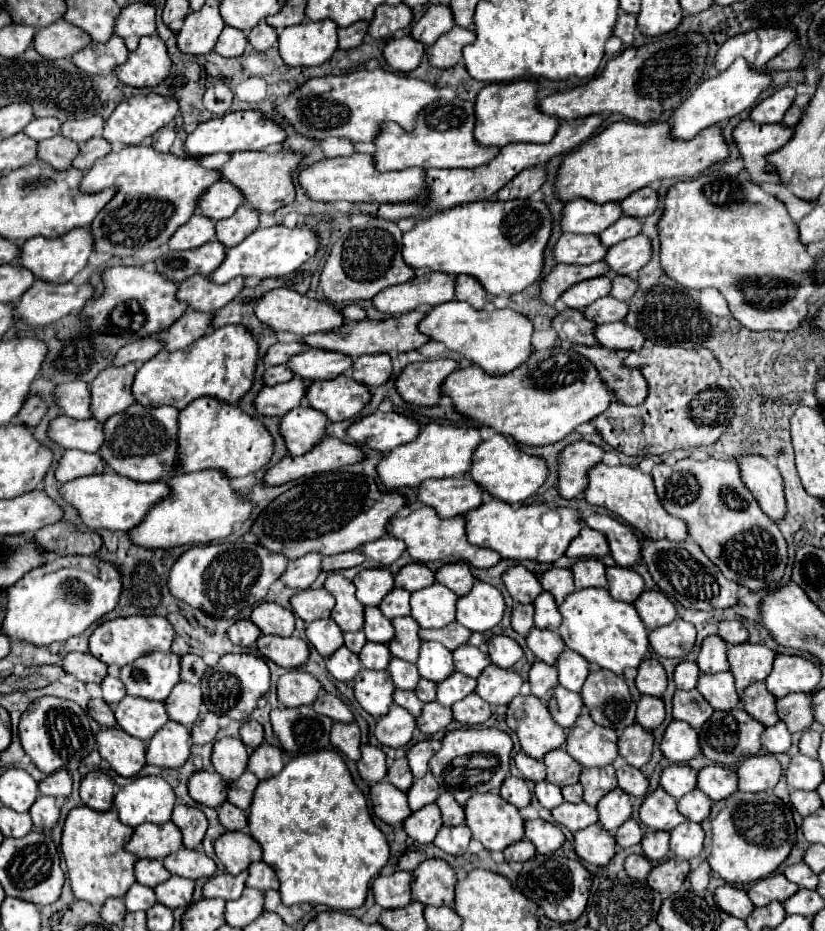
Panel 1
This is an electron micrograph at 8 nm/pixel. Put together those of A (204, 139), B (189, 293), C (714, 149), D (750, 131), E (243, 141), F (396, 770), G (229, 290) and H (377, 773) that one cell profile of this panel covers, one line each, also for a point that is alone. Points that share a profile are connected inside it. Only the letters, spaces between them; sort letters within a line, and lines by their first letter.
A E
B G
C
D
F
H

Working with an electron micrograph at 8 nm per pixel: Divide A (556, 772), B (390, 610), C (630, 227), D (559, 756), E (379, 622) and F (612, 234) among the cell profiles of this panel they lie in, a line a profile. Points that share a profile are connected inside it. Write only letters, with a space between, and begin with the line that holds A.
A D
B
C F
E

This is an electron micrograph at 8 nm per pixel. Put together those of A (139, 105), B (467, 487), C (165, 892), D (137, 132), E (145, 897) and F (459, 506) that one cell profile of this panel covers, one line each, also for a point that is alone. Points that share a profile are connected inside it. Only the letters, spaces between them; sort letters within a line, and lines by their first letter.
A D
B F
C
E

